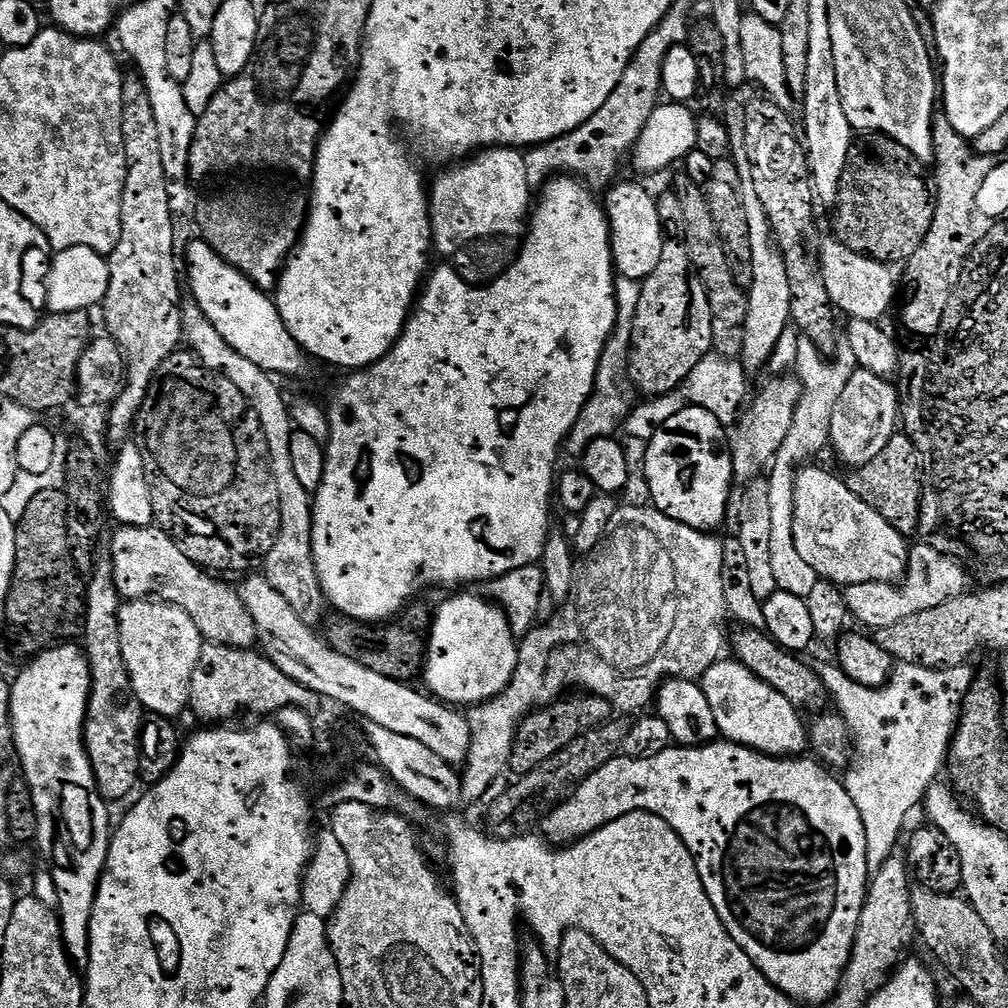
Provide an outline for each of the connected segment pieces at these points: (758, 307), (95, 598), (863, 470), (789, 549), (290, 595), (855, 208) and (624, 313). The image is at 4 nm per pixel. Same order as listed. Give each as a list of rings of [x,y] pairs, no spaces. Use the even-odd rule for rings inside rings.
[[[755,202],[746,203],[746,222],[750,233],[750,252],[753,259],[753,277],[748,289],[746,326],[743,349],[739,360],[749,373],[756,374],[775,352],[786,328],[790,326],[790,286],[786,275],[784,256],[775,243],[772,224],[765,208]]]
[[[97,563],[90,579],[86,584],[82,647],[88,653],[92,671],[92,693],[84,719],[84,745],[94,770],[96,789],[105,801],[113,802],[130,795],[140,780],[142,709],[132,692],[122,658],[120,623],[116,617],[120,613],[122,597],[114,584],[111,563]]]
[[[897,434],[890,438],[886,450],[874,458],[874,462],[866,462],[866,466],[849,471],[846,483],[849,490],[866,506],[870,506],[894,530],[898,530],[908,538],[920,526],[920,500],[924,497],[924,474],[920,451],[906,434]]]
[[[801,339],[799,343],[794,372],[801,384],[801,398],[794,410],[790,432],[777,450],[770,464],[772,473],[767,473],[766,479],[770,486],[770,566],[774,569],[774,582],[777,589],[787,596],[807,598],[810,590],[814,590],[818,577],[814,569],[798,555],[798,546],[794,546],[794,482],[798,469],[807,465],[811,456],[829,447],[830,418],[834,414],[834,406],[838,398],[842,398],[842,390],[846,390],[846,382],[850,382],[858,365],[854,350],[850,350],[847,342],[841,343],[831,358],[818,351],[808,340]]]
[[[194,302],[183,305],[180,313],[184,334],[183,343],[195,354],[210,370],[230,378],[238,390],[248,400],[248,407],[258,414],[258,422],[262,422],[262,430],[266,434],[268,443],[268,462],[272,470],[272,477],[278,490],[280,499],[280,529],[274,546],[270,546],[270,554],[262,562],[262,575],[286,598],[286,602],[294,609],[294,614],[302,618],[302,622],[316,626],[320,619],[323,621],[326,601],[324,591],[318,582],[318,574],[314,566],[312,553],[312,506],[313,497],[298,482],[298,474],[294,474],[294,462],[290,459],[290,442],[294,425],[289,401],[284,401],[280,388],[269,373],[263,372],[254,362],[249,362],[238,354],[214,326],[210,326],[210,318],[202,314],[202,310]],[[324,616],[324,617],[323,617]]]
[[[879,134],[865,140],[865,144],[852,147],[848,155],[834,205],[834,238],[859,256],[896,266],[899,260],[907,262],[922,246],[934,222],[934,192],[925,183],[920,184],[919,169],[904,148]]]
[[[617,279],[616,282],[616,331],[614,333],[614,348],[616,344],[616,360],[601,359],[596,371],[596,384],[592,387],[592,396],[582,406],[582,414],[578,414],[578,422],[568,432],[566,452],[576,458],[583,457],[590,442],[607,440],[615,437],[621,431],[628,418],[630,403],[624,393],[626,389],[626,373],[628,371],[628,349],[632,347],[632,320],[638,310],[641,281]]]

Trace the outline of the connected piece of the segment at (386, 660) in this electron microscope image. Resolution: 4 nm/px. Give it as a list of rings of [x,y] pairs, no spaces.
[[[417,602],[409,603],[408,607],[383,626],[365,624],[362,620],[352,620],[348,616],[337,615],[336,620],[329,619],[326,639],[329,646],[338,654],[346,654],[346,658],[354,658],[354,662],[362,662],[377,674],[386,674],[386,678],[394,678],[412,682],[421,675],[426,655],[425,633],[431,629],[433,613],[427,612]]]

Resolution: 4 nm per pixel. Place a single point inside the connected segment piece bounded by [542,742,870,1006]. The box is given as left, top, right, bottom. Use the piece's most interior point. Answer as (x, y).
(780, 847)

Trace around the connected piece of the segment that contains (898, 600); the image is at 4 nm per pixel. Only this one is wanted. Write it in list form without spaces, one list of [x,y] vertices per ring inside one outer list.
[[[916,542],[916,544],[913,543],[908,550],[908,571],[904,573],[902,577],[902,583],[899,586],[897,586],[895,583],[887,584],[886,582],[862,582],[861,584],[847,585],[847,587],[843,589],[844,601],[848,607],[849,617],[851,617],[855,623],[857,620],[858,623],[865,624],[865,626],[869,628],[868,630],[875,630],[877,628],[881,628],[882,626],[894,626],[894,622],[902,622],[902,618],[910,618],[910,614],[918,614],[922,610],[930,610],[934,606],[942,606],[942,602],[950,602],[950,598],[965,595],[967,588],[964,587],[966,587],[968,584],[968,576],[966,573],[964,573],[963,566],[960,564],[955,564],[955,562],[952,560],[955,559],[953,559],[951,555],[940,552],[938,549],[930,547],[929,544],[923,542]]]

